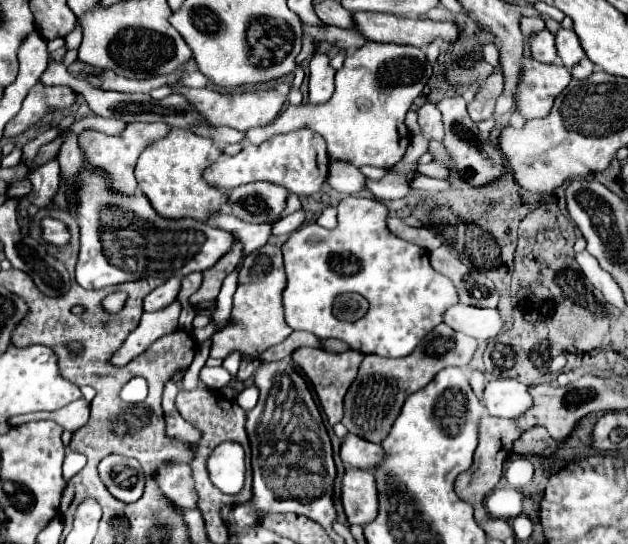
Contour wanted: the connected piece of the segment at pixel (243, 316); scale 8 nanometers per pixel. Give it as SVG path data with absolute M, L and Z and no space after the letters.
M268 243L248 257L244 257L242 267L238 271L238 289L234 293L232 321L212 337L210 357L226 359L232 351L248 357L260 357L268 347L282 343L292 329L286 325L282 317L282 291L286 287L286 275L282 265L280 247Z

